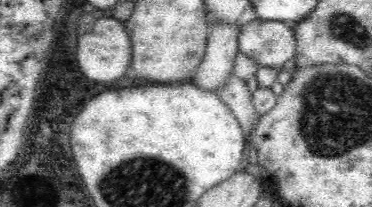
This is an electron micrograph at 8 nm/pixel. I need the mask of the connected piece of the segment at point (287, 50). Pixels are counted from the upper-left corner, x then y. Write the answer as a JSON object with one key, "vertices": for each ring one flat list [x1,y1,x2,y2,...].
{"vertices":[[258,17,246,23,238,34,238,51,254,58,254,62,258,62,259,66,281,68,284,63,296,55,294,31,284,24,286,23,263,20]]}

